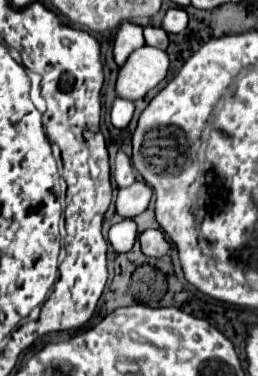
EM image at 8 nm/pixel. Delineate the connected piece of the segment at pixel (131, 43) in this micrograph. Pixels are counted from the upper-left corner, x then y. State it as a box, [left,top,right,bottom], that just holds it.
[113,23,145,67]

